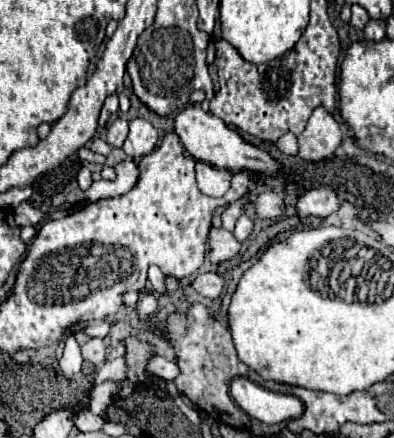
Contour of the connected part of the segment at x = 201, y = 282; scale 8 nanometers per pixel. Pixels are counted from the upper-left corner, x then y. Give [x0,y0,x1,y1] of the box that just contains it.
[192,273,224,299]

